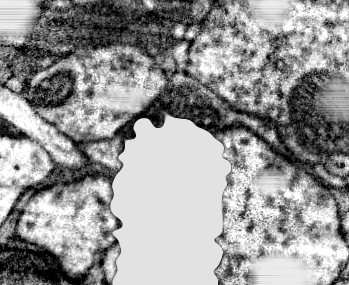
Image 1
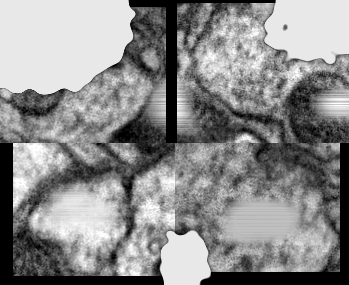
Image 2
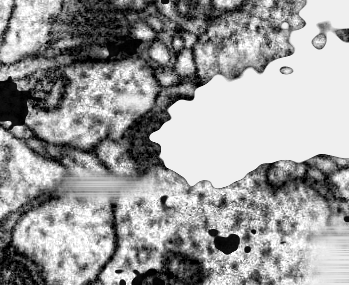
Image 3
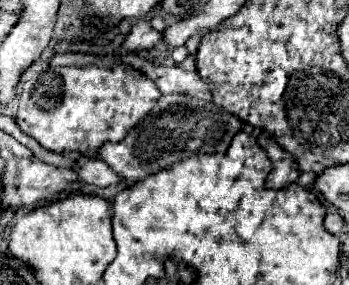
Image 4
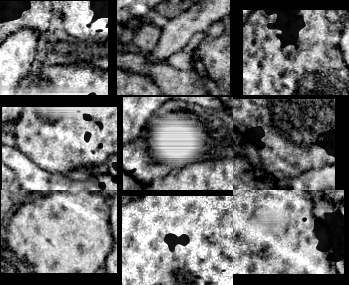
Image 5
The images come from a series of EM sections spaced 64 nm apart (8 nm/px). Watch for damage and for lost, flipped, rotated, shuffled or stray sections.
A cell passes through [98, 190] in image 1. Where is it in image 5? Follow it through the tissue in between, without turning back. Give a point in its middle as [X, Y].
[65, 236]

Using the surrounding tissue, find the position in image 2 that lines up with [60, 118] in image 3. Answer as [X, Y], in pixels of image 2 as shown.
[51, 125]

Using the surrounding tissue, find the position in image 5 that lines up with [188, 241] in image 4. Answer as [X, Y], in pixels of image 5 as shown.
[193, 247]

